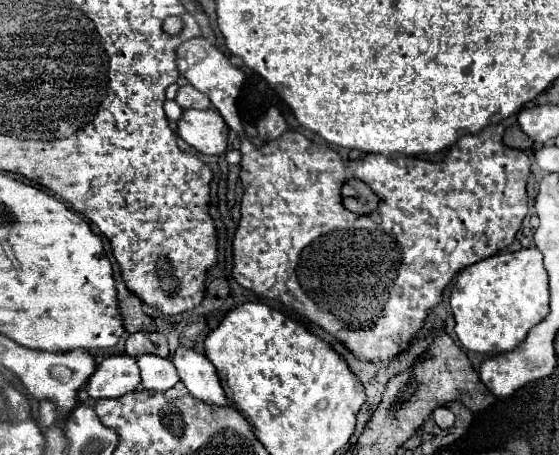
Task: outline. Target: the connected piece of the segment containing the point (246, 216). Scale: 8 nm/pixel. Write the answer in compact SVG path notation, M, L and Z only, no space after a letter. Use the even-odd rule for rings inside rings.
M488 125L486 129L482 129L480 133L474 133L474 135L464 135L462 139L458 139L458 143L454 143L454 147L448 149L448 153L444 155L442 161L428 161L428 159L420 159L420 157L418 159L402 159L402 155L364 155L354 161L350 161L350 159L344 161L344 159L340 159L338 151L334 151L326 145L316 145L298 131L288 131L280 139L270 141L262 147L256 147L244 139L240 145L240 153L242 153L240 179L242 179L242 187L244 187L244 197L242 197L242 219L240 219L240 227L236 231L236 237L234 237L234 271L232 271L234 279L242 287L254 291L256 295L276 299L276 301L284 303L286 307L292 307L294 311L298 305L300 315L304 315L306 319L310 319L312 323L320 325L330 335L340 339L354 355L368 359L368 361L374 361L378 365L390 363L394 355L398 355L400 351L404 351L408 347L414 333L424 325L428 311L434 309L442 301L444 287L450 283L450 279L460 269L464 269L476 261L482 261L490 255L496 255L498 251L506 249L514 241L514 237L516 237L516 233L528 213L526 181L530 175L530 159L524 151L504 147L502 135L496 133L496 125ZM348 179L358 179L358 181L366 183L380 197L378 209L374 213L356 215L356 213L350 213L348 209L340 209L340 189Z

